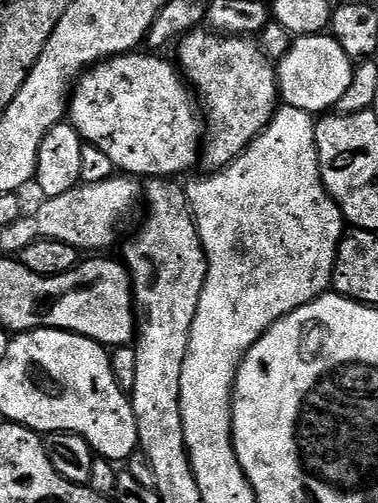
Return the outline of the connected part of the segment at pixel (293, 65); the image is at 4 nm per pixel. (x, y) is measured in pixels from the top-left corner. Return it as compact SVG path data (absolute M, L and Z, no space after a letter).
M329 33L303 34L290 43L288 52L277 59L278 96L285 105L315 116L325 115L338 105L354 79L356 63Z

